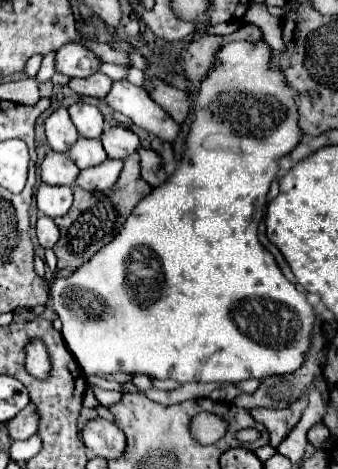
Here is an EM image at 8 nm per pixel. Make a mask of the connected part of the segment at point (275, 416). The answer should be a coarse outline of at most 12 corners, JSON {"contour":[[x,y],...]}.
{"contour":[[297,400],[285,410],[255,408],[253,418],[271,434],[271,446],[295,428],[307,400]]}

